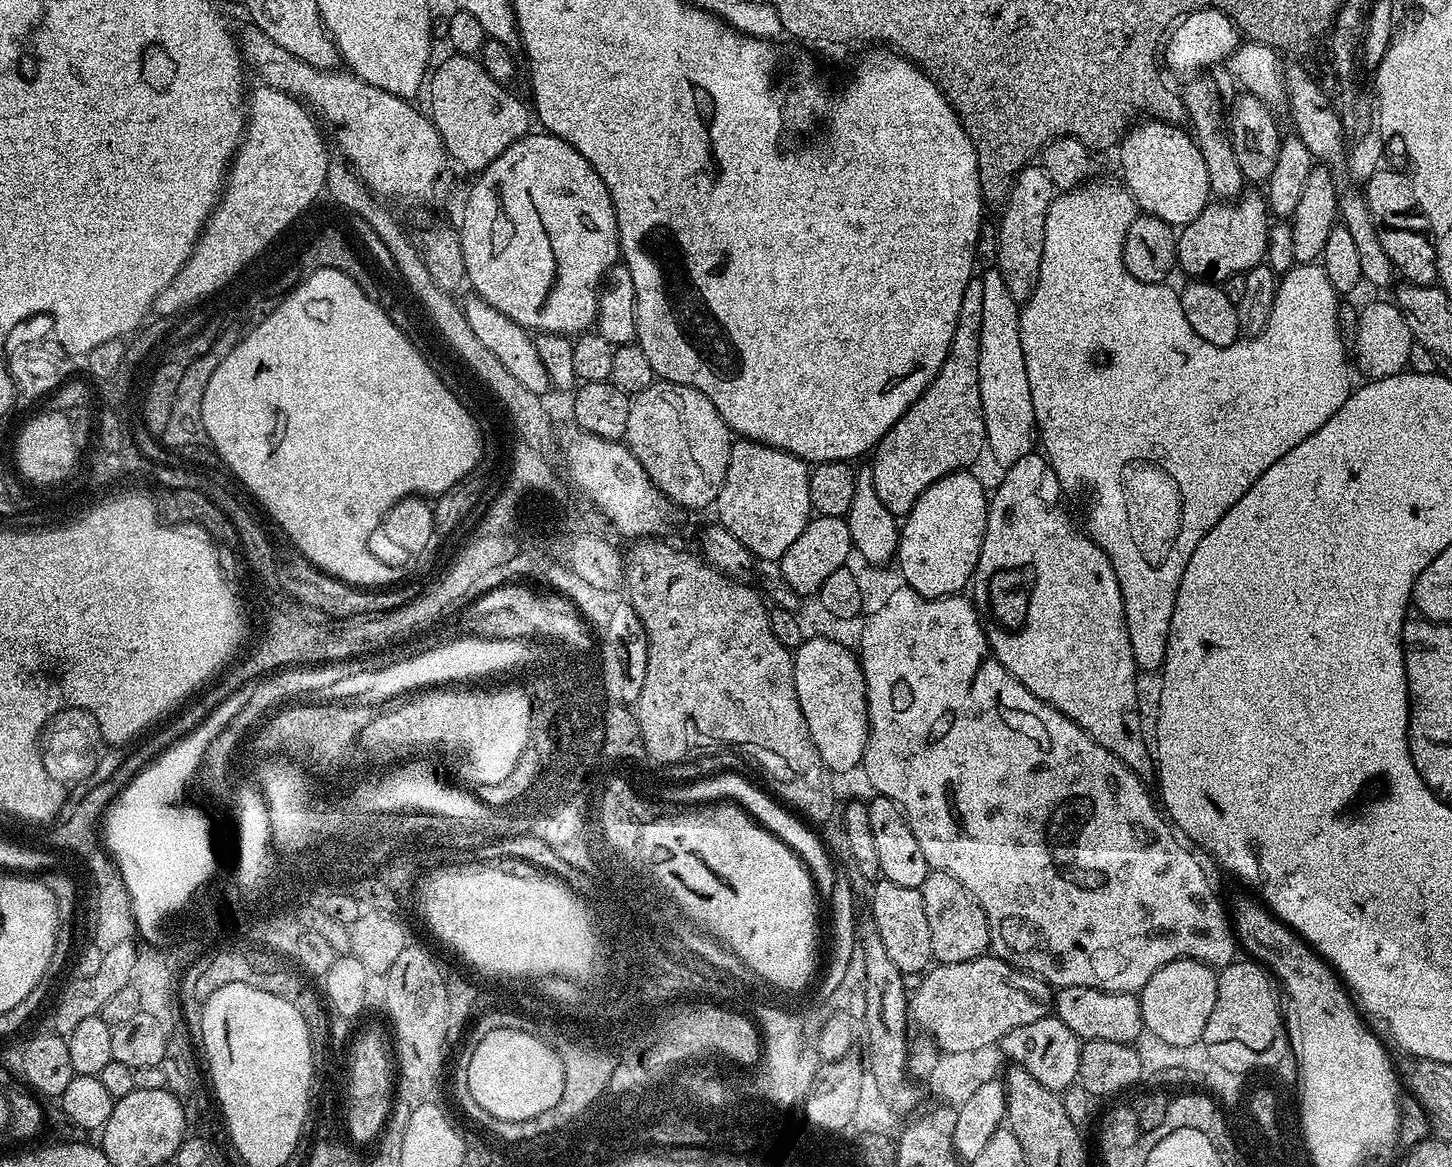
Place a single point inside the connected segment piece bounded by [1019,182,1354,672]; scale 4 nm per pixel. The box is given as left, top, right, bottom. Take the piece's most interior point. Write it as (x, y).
(1168, 431)

